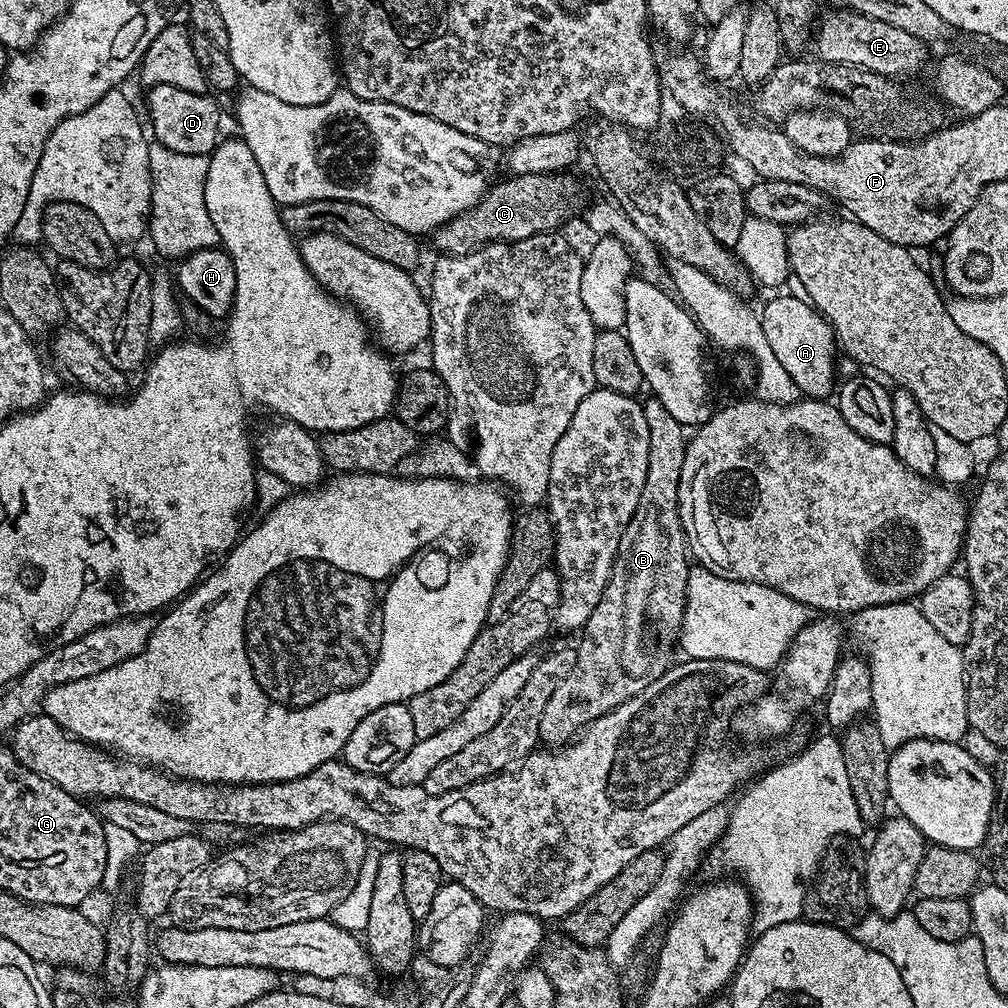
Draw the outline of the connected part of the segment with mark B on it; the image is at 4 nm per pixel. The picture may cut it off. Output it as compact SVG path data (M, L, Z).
M648 398L648 401L643 401L643 408L646 416L647 429L650 434L649 442L649 457L646 467L646 483L642 485L642 498L638 498L638 510L630 518L630 522L626 526L626 530L622 534L622 538L618 542L618 550L616 551L616 561L612 564L612 573L604 587L602 598L598 602L598 606L594 606L594 614L590 614L590 618L584 623L580 644L576 648L576 661L574 662L574 670L570 670L570 674L566 674L566 678L562 678L562 682L558 682L558 690L554 690L554 694L550 694L550 702L546 702L546 707L542 709L542 722L538 722L538 734L540 735L540 744L544 746L564 746L576 739L578 733L587 728L598 718L602 718L610 710L614 710L618 706L622 706L622 702L626 702L630 698L634 698L638 694L642 694L642 690L646 690L646 686L650 686L650 682L654 682L658 678L662 678L662 674L667 668L672 667L673 657L668 657L668 644L664 640L659 640L659 636L675 637L680 631L680 624L684 620L684 595L686 594L686 586L688 585L688 570L690 567L690 552L686 547L686 524L682 519L682 513L678 507L682 493L680 491L680 471L682 470L682 462L686 462L686 450L688 449L689 437L684 436L686 432L685 425L678 422L678 418L674 418L666 411L666 406L662 406L662 402L658 402L655 398Z

